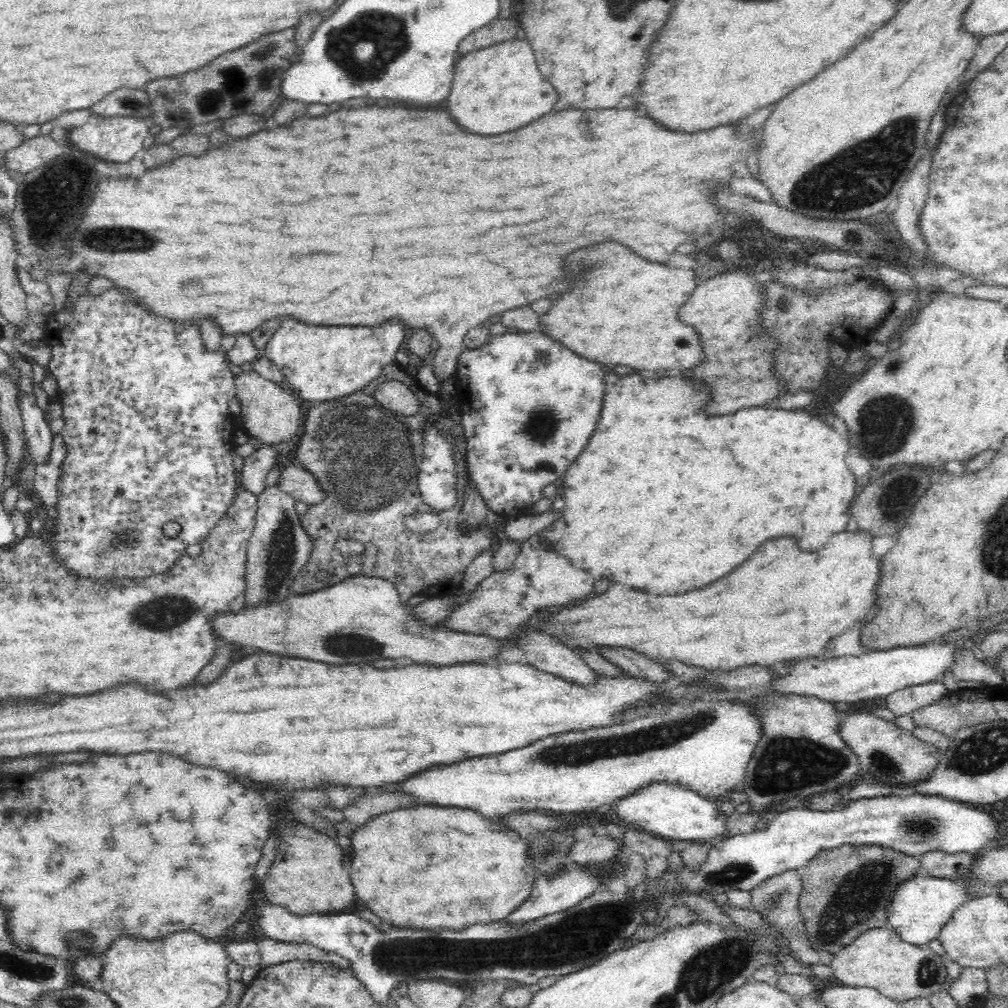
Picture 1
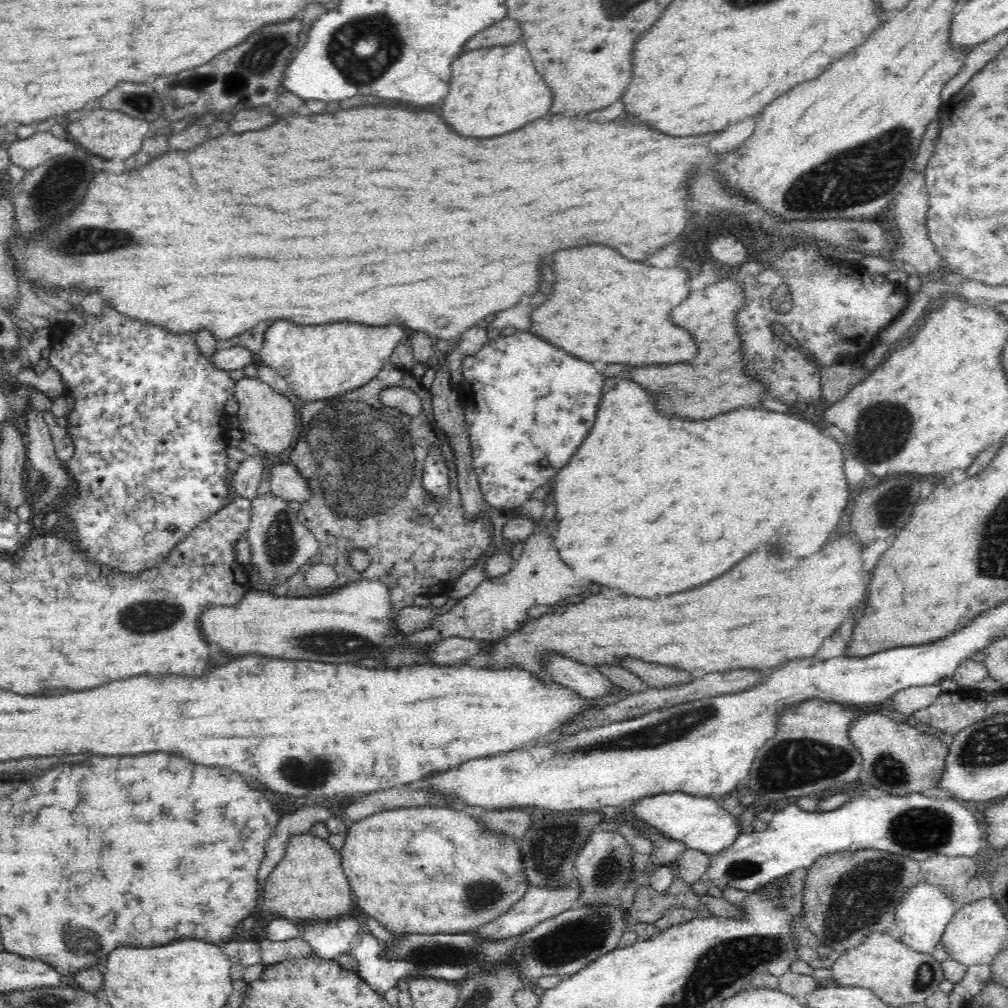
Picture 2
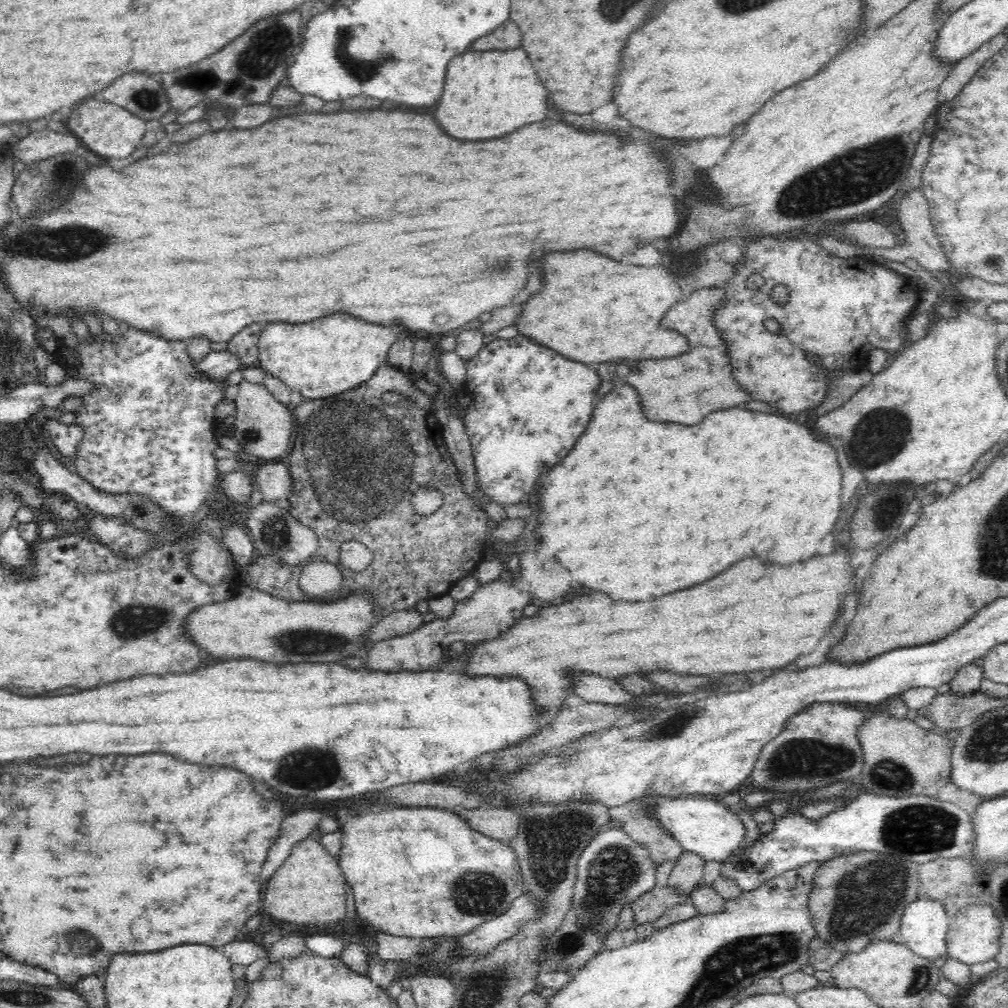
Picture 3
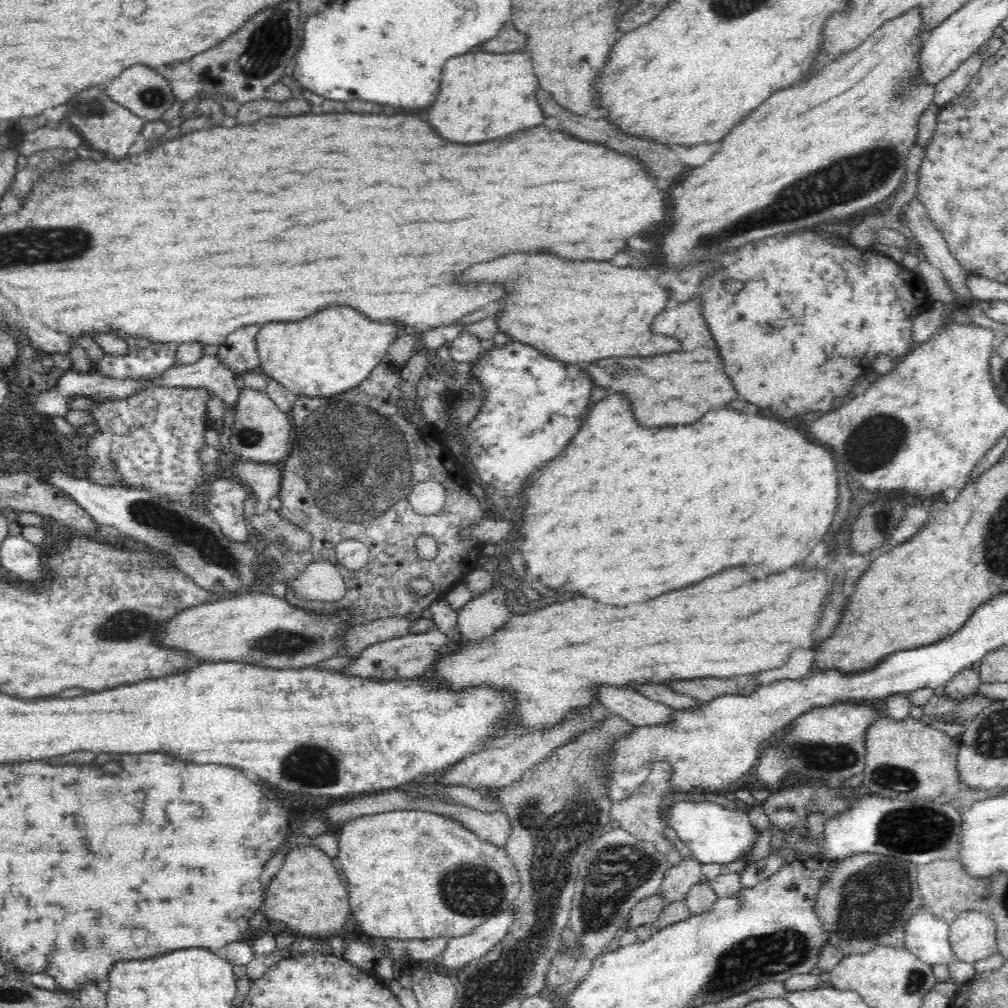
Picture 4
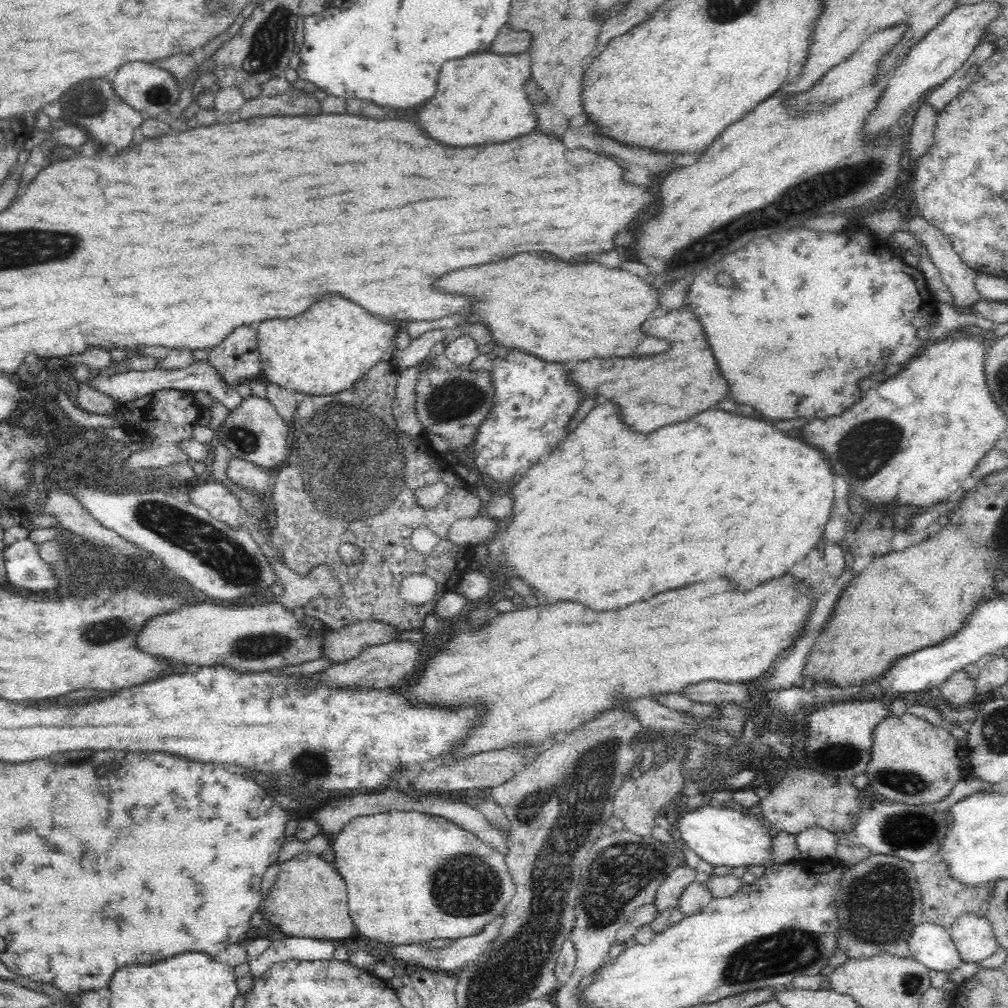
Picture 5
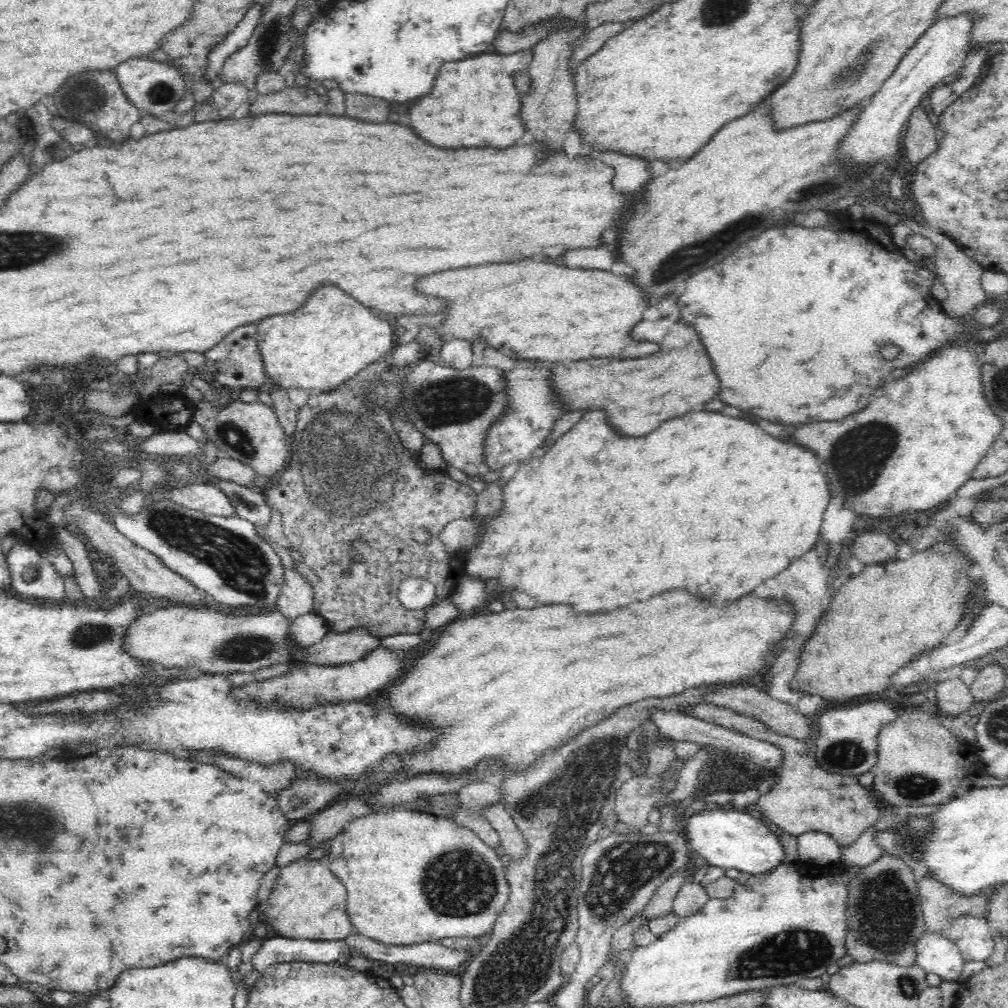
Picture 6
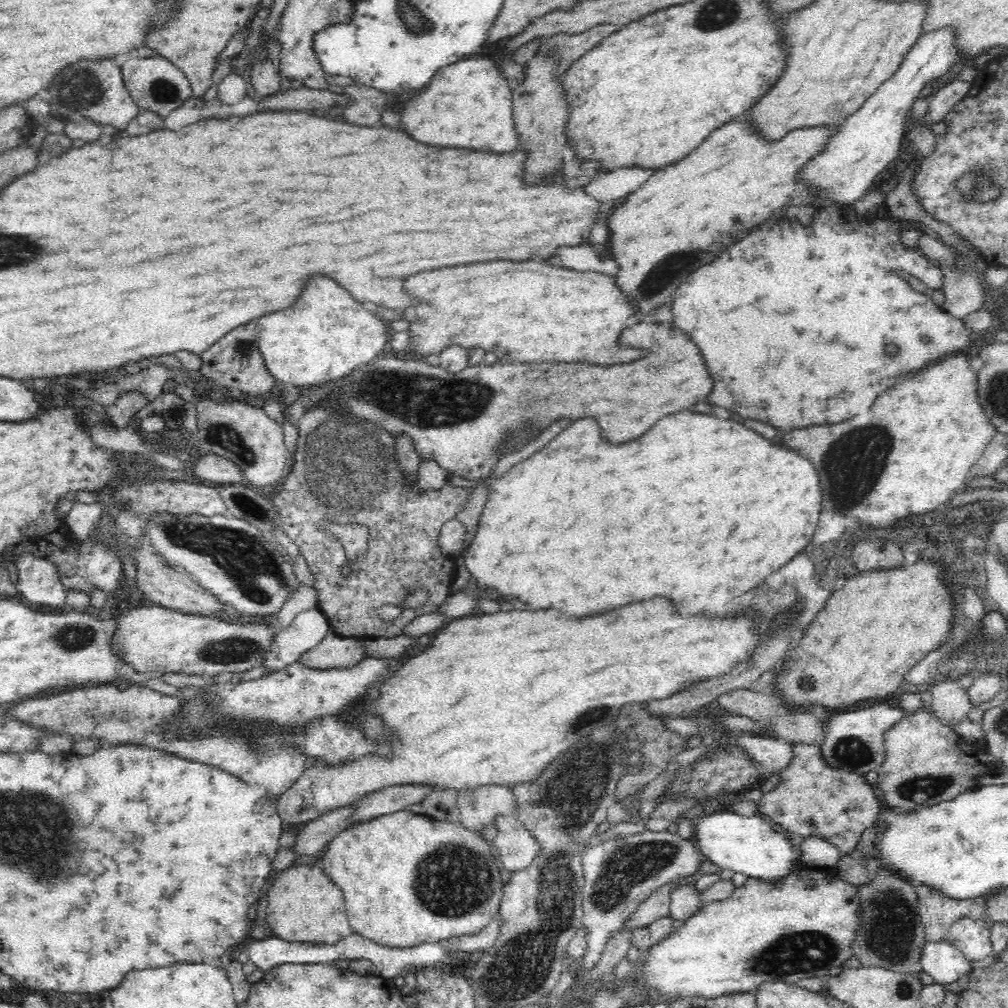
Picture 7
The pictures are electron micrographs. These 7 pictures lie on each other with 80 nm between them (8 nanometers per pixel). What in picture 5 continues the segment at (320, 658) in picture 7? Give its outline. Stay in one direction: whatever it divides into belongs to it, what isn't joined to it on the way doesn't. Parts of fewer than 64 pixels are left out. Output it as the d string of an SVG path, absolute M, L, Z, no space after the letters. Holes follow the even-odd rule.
M360 621L338 630L326 630L322 642L323 657L336 663L357 658L367 646L386 644L396 640L401 632L390 623Z

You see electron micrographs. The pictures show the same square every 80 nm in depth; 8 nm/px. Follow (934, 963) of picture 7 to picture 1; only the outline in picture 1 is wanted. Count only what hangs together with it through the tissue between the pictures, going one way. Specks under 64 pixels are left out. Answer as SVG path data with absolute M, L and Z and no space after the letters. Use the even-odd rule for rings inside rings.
M920 872L913 874L893 890L889 909L886 910L890 928L901 936L903 942L908 942L914 946L928 946L932 940L938 939L942 927L950 920L954 911L967 901L968 884L970 884L970 881L966 881L966 879L956 879L954 881L954 879L942 879L930 875L922 876Z

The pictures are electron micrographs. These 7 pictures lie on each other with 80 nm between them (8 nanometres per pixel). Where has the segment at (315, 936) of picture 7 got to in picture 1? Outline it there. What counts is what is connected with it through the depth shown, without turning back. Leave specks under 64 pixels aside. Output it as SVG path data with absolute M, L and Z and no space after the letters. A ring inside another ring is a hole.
M291 819L277 824L281 830L274 864L264 876L262 890L268 902L288 908L292 914L340 912L354 902L350 872L342 866L342 848L326 834Z

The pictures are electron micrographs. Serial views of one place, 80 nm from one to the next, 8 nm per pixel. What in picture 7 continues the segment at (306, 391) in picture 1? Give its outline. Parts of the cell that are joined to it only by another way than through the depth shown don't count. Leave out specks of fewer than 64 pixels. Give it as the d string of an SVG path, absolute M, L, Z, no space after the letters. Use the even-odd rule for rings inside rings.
M312 278L298 304L258 320L258 346L268 372L291 386L316 386L348 376L387 350L389 324L358 304L332 278Z

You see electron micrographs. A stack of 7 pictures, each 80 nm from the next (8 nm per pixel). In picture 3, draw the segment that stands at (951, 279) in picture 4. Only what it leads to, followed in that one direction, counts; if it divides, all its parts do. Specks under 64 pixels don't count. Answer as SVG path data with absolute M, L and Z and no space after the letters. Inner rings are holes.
M918 187L901 197L898 220L906 235L903 242L904 248L908 250L908 258L914 258L926 272L950 270L953 264L944 254L932 226L926 195Z

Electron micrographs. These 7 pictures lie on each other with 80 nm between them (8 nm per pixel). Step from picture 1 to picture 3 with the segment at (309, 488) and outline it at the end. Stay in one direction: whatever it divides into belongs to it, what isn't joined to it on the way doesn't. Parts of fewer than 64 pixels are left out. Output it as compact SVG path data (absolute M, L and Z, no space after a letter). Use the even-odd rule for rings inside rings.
M285 460L262 464L253 476L264 501L288 500L292 496L292 475Z

